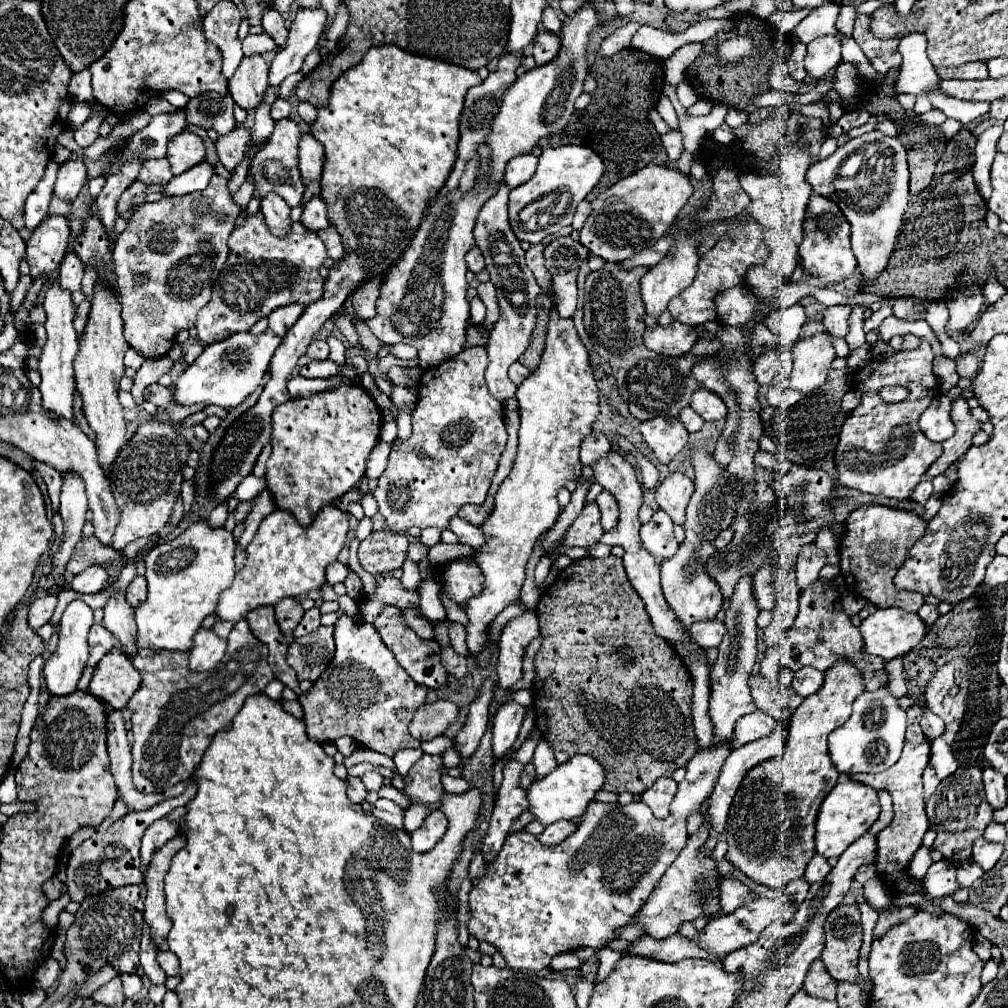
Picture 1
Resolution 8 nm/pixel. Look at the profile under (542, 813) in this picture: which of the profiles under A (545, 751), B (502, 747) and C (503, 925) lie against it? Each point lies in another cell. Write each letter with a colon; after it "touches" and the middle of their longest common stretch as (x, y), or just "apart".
A: touches (547, 773)
B: apart
C: touches (584, 810)

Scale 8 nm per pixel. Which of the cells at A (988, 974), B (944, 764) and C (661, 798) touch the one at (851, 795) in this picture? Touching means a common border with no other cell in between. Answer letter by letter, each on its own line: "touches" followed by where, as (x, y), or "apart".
A: apart
B: apart
C: apart

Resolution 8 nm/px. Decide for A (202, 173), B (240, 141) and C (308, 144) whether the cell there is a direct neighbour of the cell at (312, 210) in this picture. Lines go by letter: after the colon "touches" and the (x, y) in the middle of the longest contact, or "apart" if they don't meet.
A: apart
B: apart
C: touches (310, 199)

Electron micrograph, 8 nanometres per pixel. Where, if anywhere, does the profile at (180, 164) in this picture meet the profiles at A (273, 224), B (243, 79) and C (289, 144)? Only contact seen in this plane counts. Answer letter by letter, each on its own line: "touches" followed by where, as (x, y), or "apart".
A: apart
B: apart
C: apart

